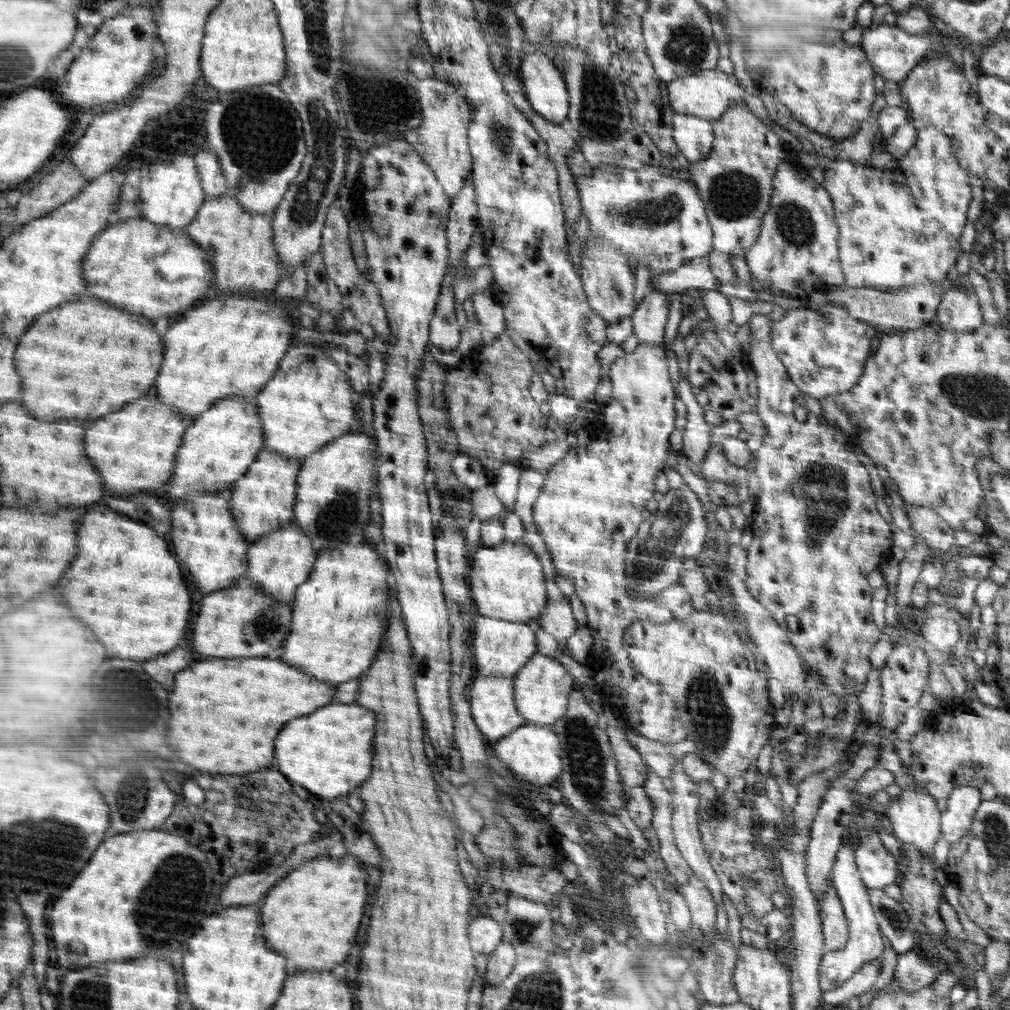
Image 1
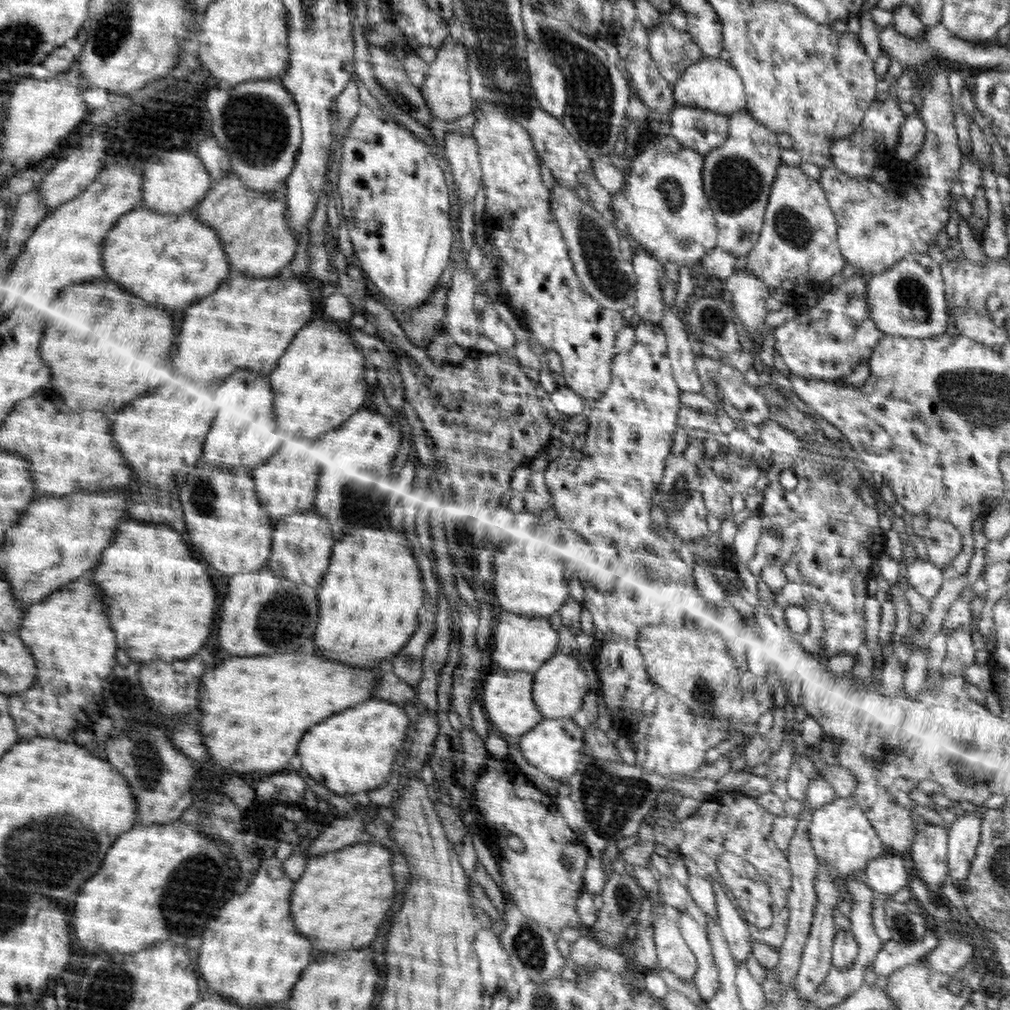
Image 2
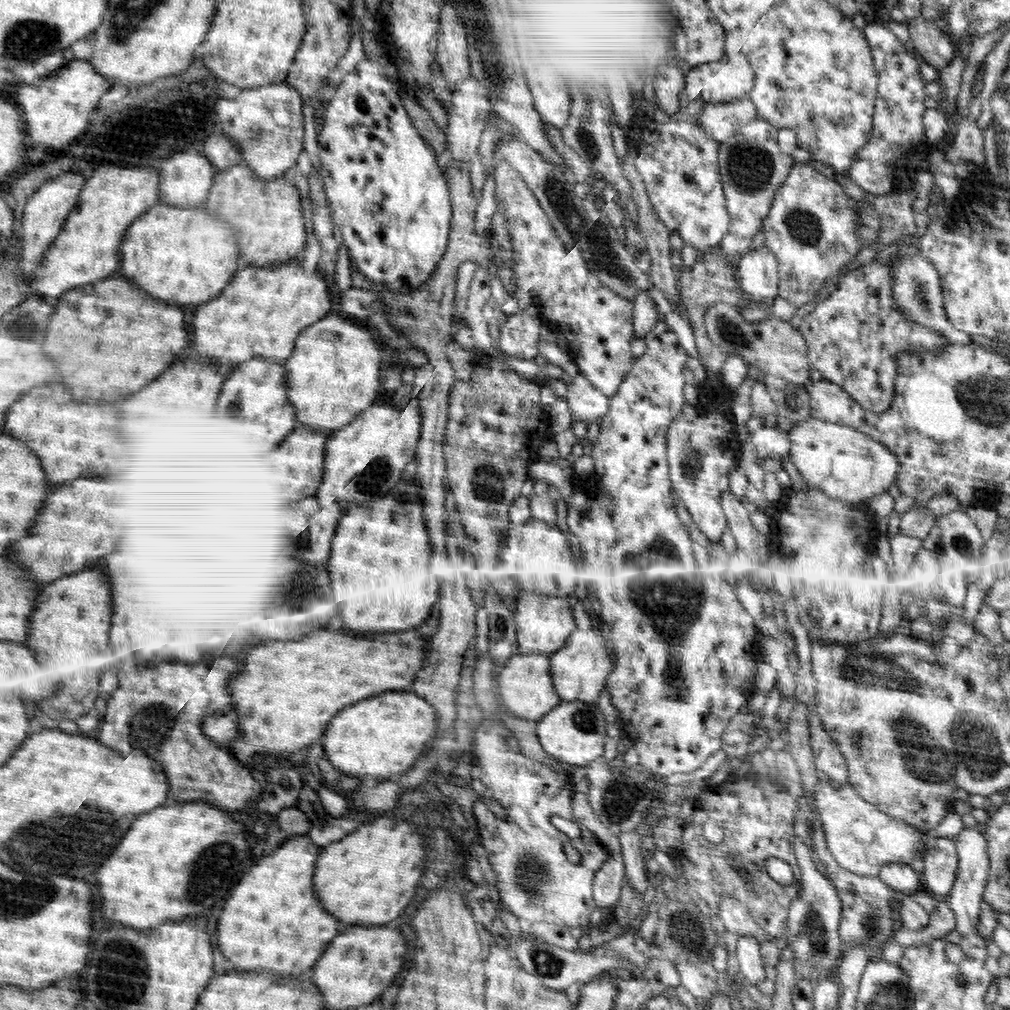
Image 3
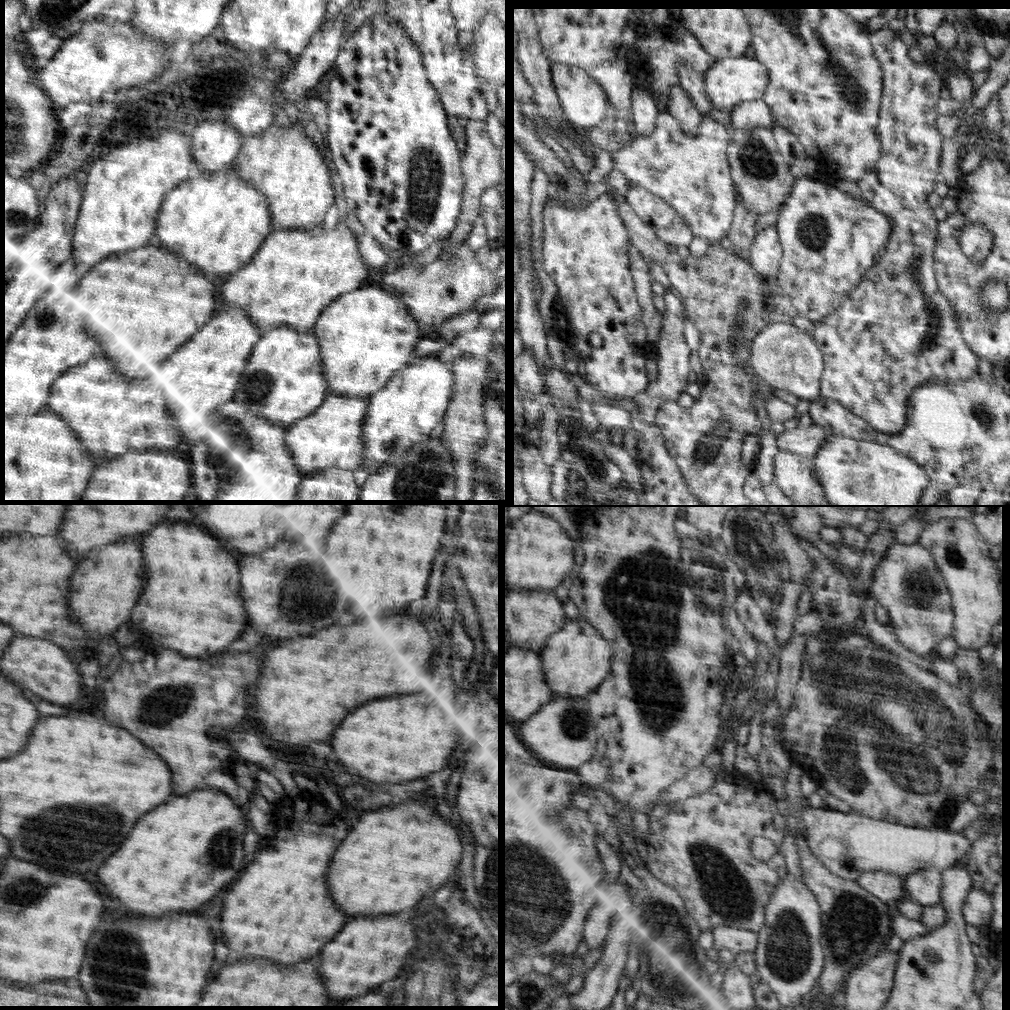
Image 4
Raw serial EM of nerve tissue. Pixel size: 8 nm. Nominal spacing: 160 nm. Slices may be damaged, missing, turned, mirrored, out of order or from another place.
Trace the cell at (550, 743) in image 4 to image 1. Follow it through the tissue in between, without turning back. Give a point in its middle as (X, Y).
(534, 752)

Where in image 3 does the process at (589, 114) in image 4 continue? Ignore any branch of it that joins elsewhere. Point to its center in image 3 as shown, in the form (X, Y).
(551, 92)

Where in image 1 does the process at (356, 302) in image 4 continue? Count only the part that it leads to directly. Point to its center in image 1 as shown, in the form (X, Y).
(309, 403)

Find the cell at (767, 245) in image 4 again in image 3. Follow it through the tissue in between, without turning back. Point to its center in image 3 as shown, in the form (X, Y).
(757, 271)

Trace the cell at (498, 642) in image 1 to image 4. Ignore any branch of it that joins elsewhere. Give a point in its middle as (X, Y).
(531, 617)

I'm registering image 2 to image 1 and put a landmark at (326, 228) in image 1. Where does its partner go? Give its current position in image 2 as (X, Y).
(320, 225)

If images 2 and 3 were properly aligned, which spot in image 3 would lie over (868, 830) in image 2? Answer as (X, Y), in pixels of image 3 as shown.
(872, 820)

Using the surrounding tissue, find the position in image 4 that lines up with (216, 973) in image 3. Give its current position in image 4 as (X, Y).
(203, 980)

